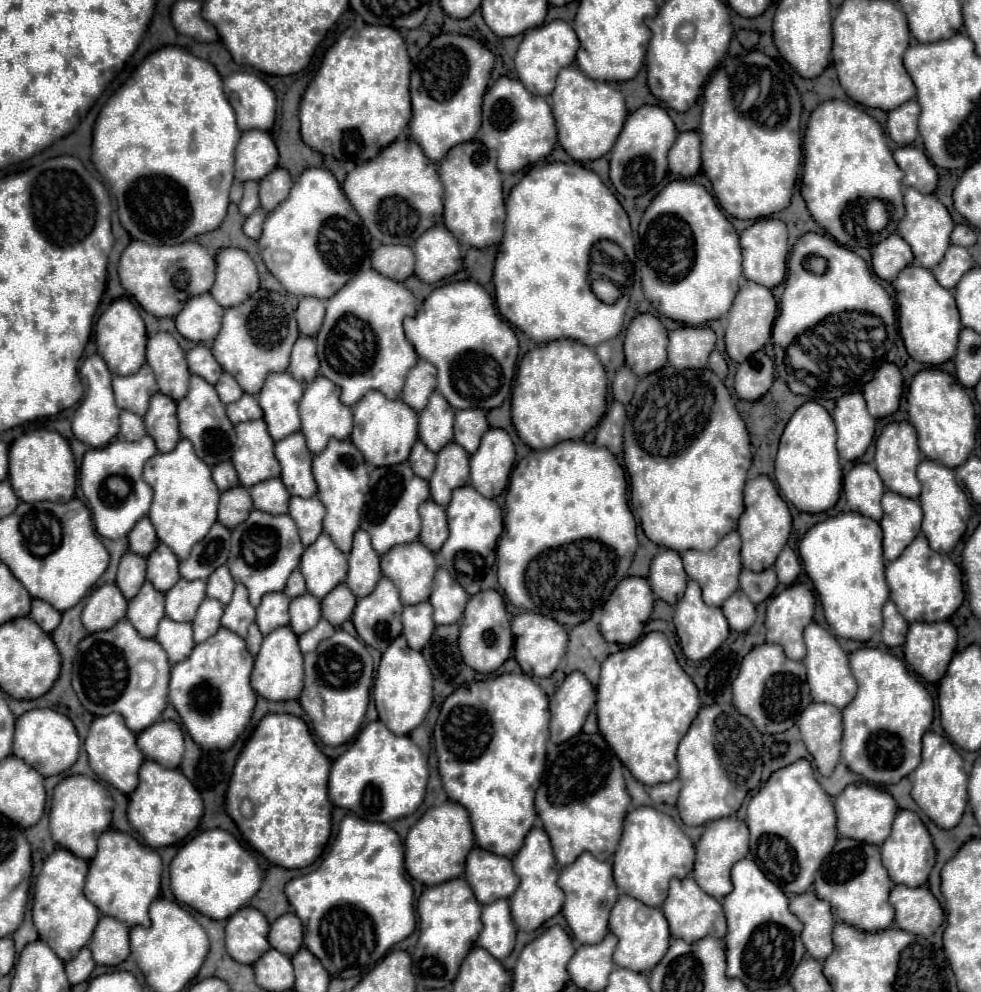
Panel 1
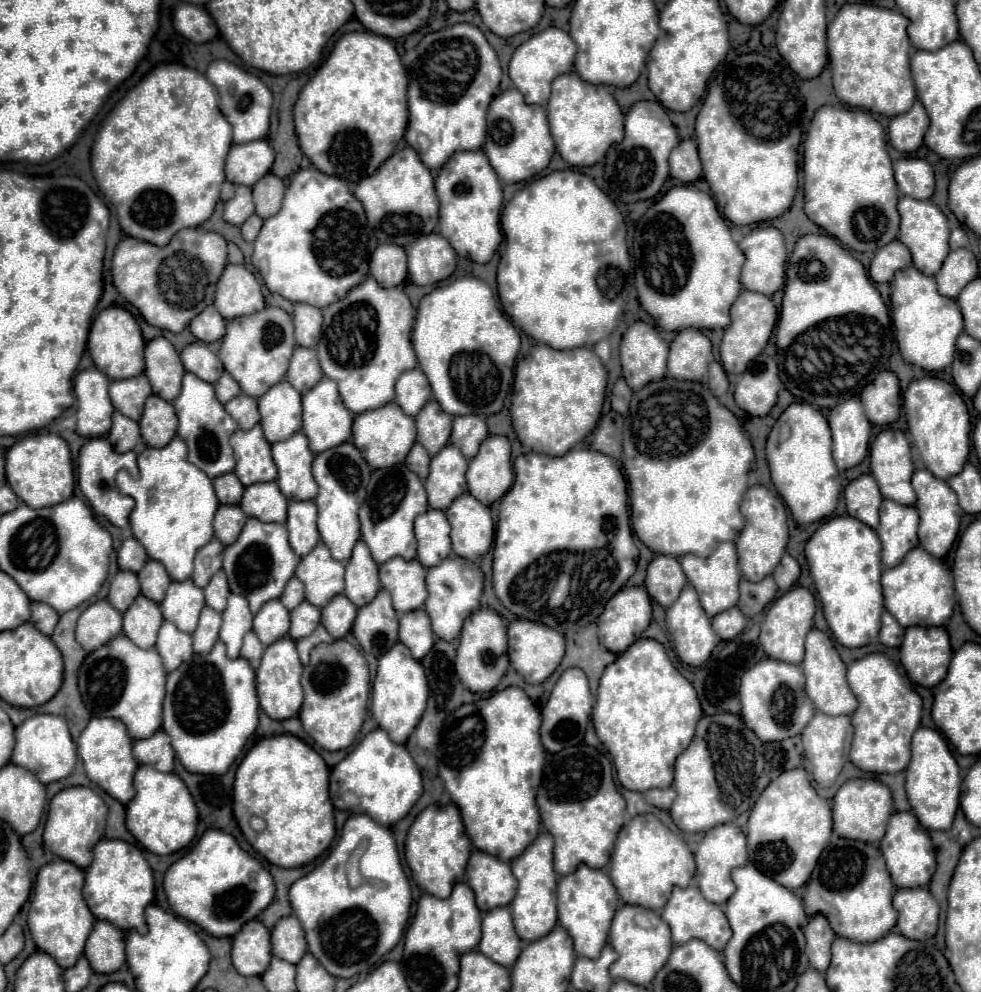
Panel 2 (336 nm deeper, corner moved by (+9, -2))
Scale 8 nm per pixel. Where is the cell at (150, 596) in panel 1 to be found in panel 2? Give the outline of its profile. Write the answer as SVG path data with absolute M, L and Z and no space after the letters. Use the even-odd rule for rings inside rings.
M138 595L138 599L124 611L124 635L136 643L142 649L150 649L156 643L158 627L162 625L162 613L160 607L146 599L144 595Z

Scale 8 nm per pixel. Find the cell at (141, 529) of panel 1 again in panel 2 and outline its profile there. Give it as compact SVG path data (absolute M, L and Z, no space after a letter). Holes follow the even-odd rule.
M128 537L128 539L122 541L122 545L118 549L118 565L120 565L120 569L128 569L128 571L138 573L144 567L146 559L148 559L146 549L138 543L136 537Z

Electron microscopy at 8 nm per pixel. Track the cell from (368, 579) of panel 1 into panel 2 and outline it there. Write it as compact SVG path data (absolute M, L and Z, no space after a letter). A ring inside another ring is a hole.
M358 541L354 545L350 561L346 561L346 587L344 587L344 595L356 607L362 607L362 605L370 603L370 599L374 599L374 595L378 591L380 591L378 563L374 563L366 543Z

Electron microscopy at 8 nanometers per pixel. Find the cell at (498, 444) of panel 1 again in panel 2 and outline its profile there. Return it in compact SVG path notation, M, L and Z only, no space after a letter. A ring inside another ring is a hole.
M490 435L478 455L470 459L468 471L468 493L478 501L490 505L500 499L514 481L512 473L512 457L510 457L510 441L506 437Z

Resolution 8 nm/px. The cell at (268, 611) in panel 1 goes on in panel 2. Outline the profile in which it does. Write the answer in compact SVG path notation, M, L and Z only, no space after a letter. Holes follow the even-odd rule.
M278 599L264 603L262 609L254 615L254 633L264 645L274 643L274 639L280 639L288 635L290 629L290 613Z

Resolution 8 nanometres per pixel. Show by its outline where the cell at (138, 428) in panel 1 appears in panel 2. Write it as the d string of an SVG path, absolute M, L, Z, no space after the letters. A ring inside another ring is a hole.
M114 411L112 415L112 429L108 433L108 441L114 443L116 451L130 451L140 445L140 429L138 423L124 417L122 413Z

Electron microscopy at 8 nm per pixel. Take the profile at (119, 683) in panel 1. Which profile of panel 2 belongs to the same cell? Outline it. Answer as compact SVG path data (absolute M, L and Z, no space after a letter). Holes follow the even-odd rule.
M118 635L88 653L78 671L78 689L90 715L120 719L132 739L146 739L160 729L164 685L166 673L158 651L140 649L126 635Z

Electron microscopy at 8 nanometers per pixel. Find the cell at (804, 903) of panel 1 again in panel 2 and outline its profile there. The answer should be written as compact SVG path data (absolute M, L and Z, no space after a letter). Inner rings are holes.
M824 915L810 917L808 925L804 927L806 935L806 957L810 965L824 973L830 965L830 945L834 941L834 931L828 925L828 919Z

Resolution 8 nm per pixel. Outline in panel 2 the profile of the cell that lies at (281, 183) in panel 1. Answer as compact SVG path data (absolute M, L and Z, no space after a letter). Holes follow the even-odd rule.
M268 173L252 189L254 189L256 213L262 219L268 219L270 215L276 215L280 211L282 197L284 197L284 191L286 191L284 181L280 177L276 177L274 173Z

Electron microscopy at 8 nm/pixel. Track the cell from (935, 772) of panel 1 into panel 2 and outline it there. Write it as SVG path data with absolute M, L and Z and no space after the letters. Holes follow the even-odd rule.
M920 727L912 737L912 759L906 767L906 793L912 811L926 831L946 831L952 827L960 795L960 767L946 743L946 739L928 727Z

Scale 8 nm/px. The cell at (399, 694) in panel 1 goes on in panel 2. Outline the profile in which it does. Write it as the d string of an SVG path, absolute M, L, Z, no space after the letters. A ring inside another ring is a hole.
M396 643L386 655L378 659L378 673L372 685L370 713L376 723L390 735L394 743L406 743L408 735L416 727L420 715L426 709L428 683L420 661L416 661L404 643Z

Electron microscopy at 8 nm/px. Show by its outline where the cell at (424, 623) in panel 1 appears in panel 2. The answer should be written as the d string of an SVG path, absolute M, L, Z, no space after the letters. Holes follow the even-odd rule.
M416 609L400 617L398 639L410 647L410 653L418 661L426 655L426 651L430 651L434 645L434 633L430 629L430 617L424 609Z

